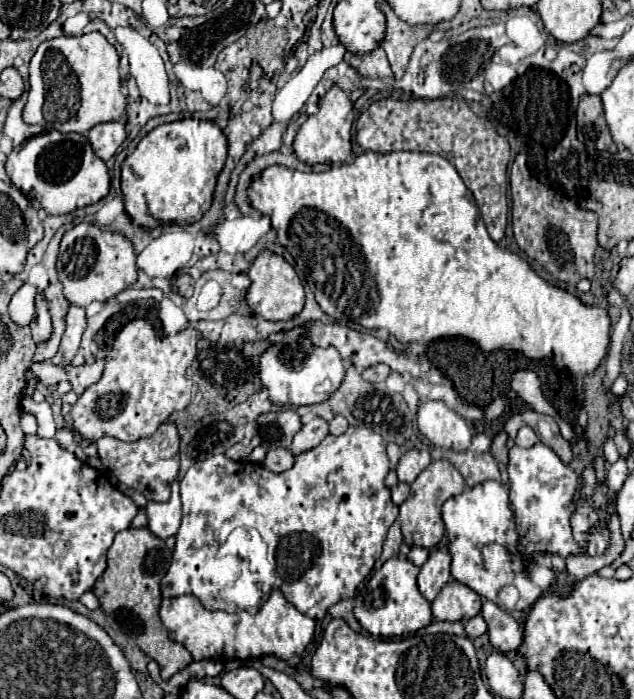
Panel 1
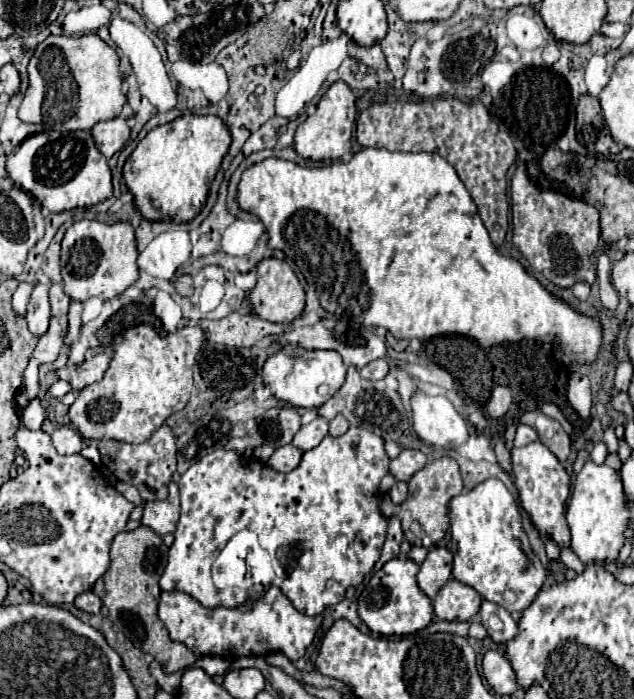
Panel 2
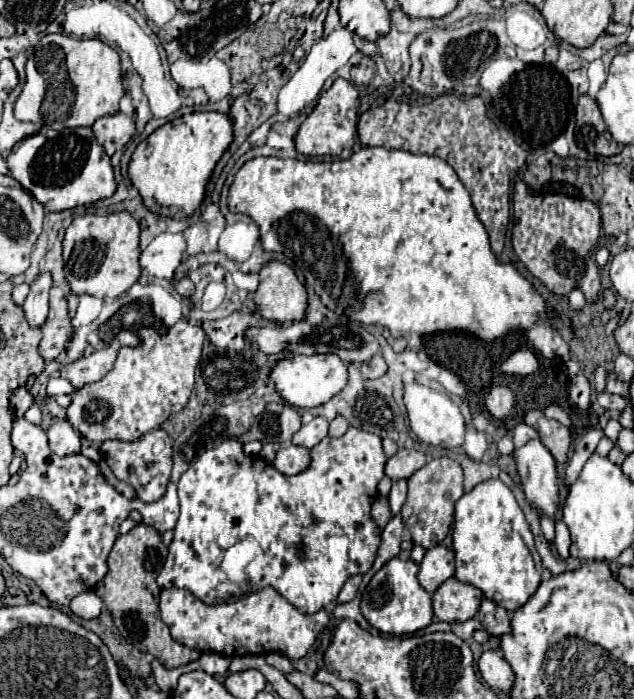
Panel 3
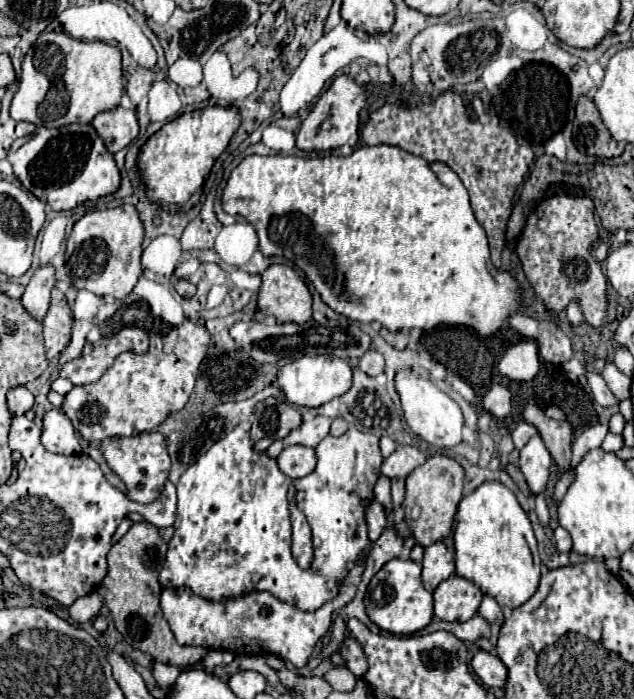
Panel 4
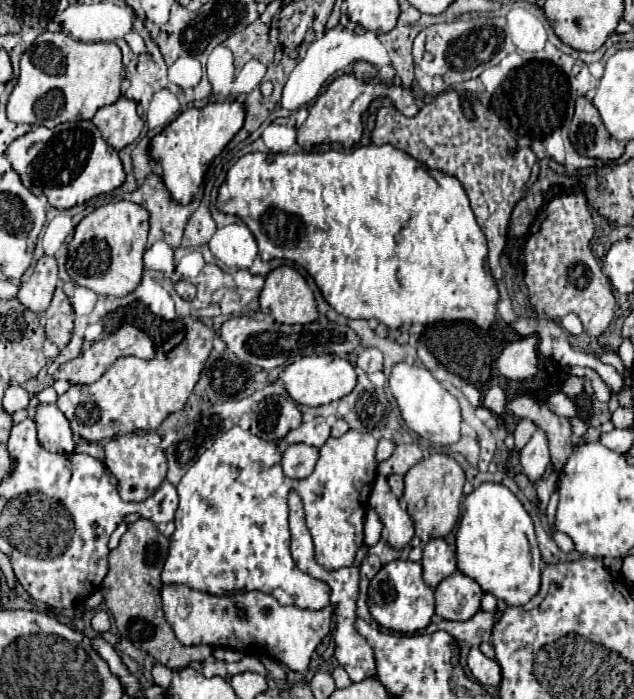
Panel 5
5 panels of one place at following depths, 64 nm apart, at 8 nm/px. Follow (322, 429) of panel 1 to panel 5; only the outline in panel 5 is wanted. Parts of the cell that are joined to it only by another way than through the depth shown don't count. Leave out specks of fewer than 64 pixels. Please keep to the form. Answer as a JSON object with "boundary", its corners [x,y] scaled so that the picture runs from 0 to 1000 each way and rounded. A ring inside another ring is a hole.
{"boundary":[[[502,595],[502,598],[489,601],[489,604],[479,604],[467,615],[454,618],[454,624],[448,629],[454,635],[479,632],[479,635],[492,635],[492,638],[502,638],[505,641],[517,627],[521,627],[521,609],[517,609],[514,598]]]}

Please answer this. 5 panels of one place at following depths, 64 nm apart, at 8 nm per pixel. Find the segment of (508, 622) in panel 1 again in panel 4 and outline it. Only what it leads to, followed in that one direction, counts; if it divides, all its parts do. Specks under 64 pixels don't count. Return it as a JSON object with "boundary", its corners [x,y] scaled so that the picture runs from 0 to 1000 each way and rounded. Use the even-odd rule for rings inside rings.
{"boundary":[[[763,853],[760,864],[757,864],[754,878],[757,878],[757,881],[763,881],[773,893],[792,893],[792,887],[795,887],[792,873],[789,873],[785,861],[782,861],[776,853]]]}

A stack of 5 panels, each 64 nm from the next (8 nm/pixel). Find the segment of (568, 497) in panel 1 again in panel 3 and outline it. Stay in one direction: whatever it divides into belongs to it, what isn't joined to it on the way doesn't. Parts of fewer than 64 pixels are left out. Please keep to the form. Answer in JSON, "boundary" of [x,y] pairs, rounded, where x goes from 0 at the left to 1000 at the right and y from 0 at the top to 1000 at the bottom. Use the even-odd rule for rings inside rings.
{"boundary":[[[852,627],[836,629],[826,641],[814,641],[811,658],[823,684],[830,715],[871,741],[880,724],[877,658],[852,632]]]}

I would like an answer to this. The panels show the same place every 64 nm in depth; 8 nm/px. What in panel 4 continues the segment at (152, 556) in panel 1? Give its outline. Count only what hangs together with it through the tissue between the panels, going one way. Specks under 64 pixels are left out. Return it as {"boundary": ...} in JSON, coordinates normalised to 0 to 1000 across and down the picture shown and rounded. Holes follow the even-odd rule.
{"boundary":[[[215,747],[192,767],[192,773],[170,790],[170,824],[161,830],[153,847],[164,856],[186,904],[211,927],[233,933],[243,944],[268,953],[303,953],[328,936],[319,924],[284,924],[256,881],[252,870],[252,835],[249,821],[262,801],[262,773],[249,764],[249,755],[233,747]]]}

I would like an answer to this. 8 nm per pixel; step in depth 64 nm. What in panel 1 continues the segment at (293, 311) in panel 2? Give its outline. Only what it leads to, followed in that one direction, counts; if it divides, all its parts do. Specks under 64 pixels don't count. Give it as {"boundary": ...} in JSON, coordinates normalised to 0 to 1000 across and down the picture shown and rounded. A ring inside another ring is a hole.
{"boundary":[[[410,361],[401,378],[394,381],[394,398],[397,406],[388,421],[391,438],[401,443],[401,449],[420,455],[420,458],[461,458],[464,452],[473,449],[479,441],[479,412],[473,406],[473,398],[467,395],[464,383],[438,363],[429,361]]]}

